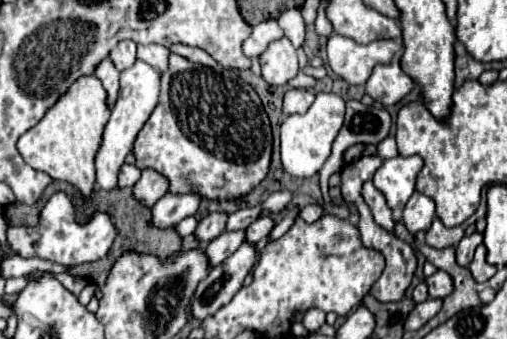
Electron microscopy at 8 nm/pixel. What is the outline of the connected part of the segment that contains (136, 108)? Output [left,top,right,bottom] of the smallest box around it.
[95,61,159,191]

